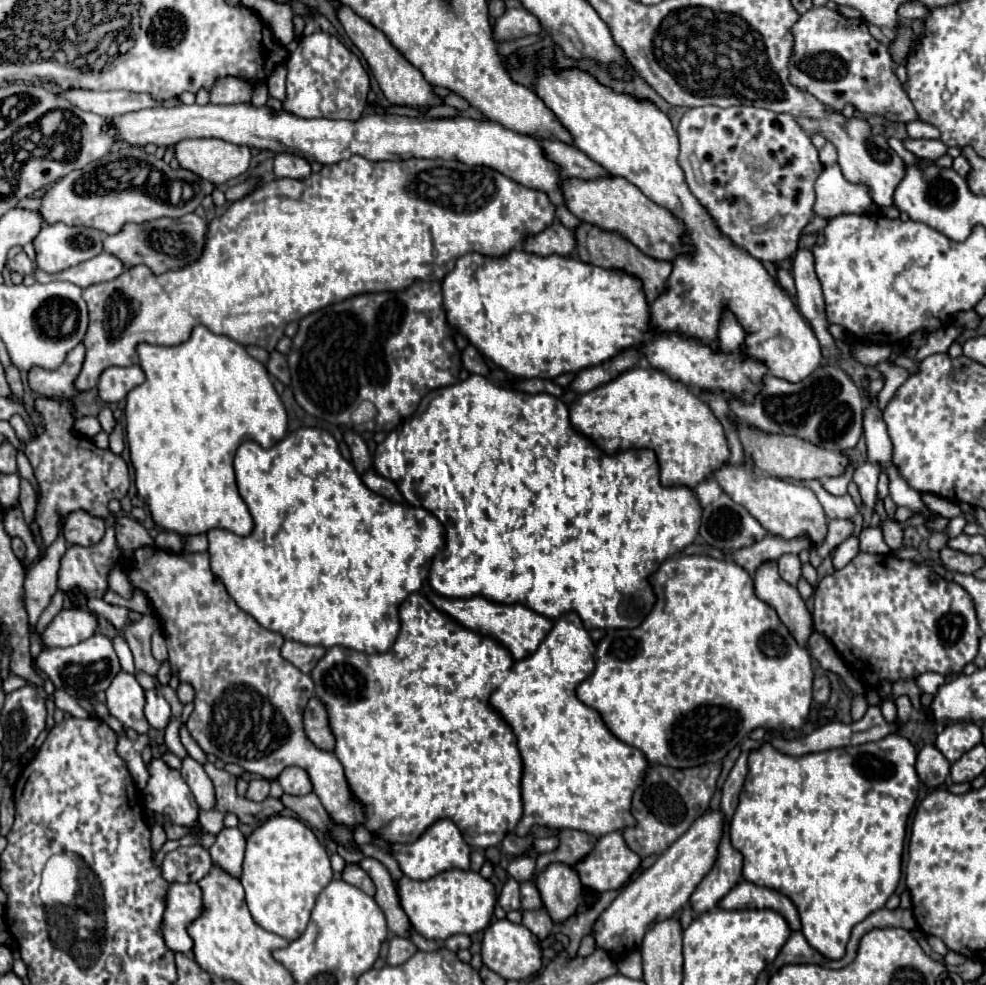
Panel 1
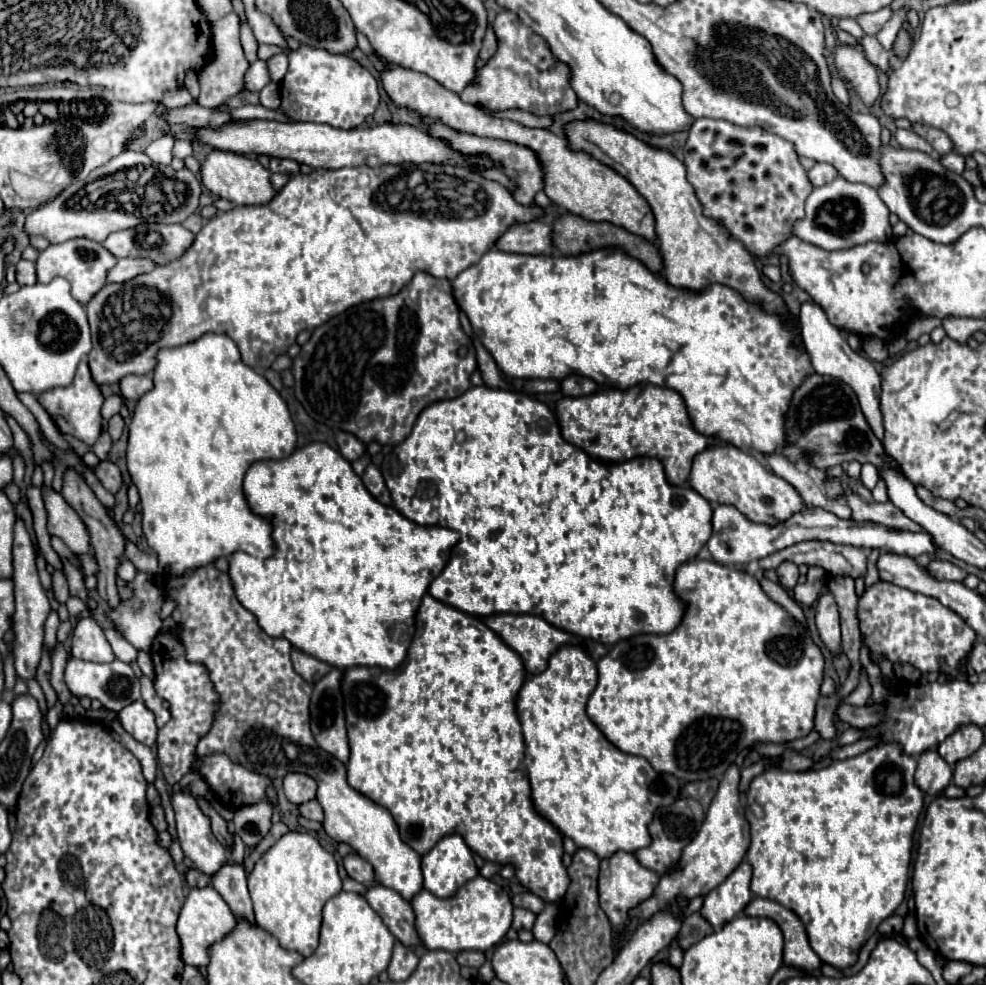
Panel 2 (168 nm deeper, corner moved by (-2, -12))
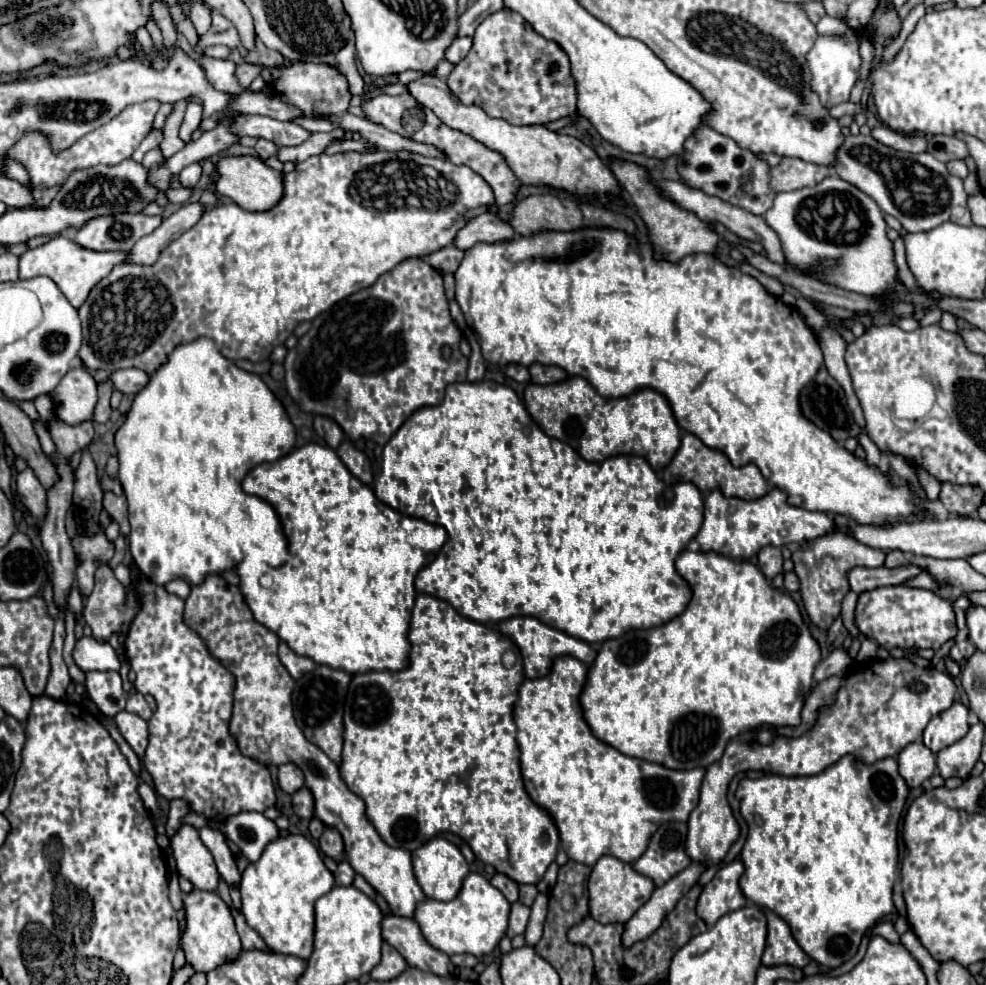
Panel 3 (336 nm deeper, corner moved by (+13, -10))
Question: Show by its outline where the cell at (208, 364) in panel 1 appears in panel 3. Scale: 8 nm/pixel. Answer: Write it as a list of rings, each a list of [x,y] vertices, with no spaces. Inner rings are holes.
[[[200,337],[200,339],[194,339],[192,343],[182,343],[178,345],[170,355],[168,355],[168,361],[164,365],[160,365],[152,375],[150,375],[150,381],[148,385],[136,393],[132,405],[130,405],[130,411],[124,419],[124,423],[120,425],[120,429],[116,431],[114,435],[114,447],[116,447],[116,453],[118,453],[118,463],[120,463],[120,471],[118,471],[118,479],[122,483],[122,489],[124,489],[124,495],[128,499],[128,515],[130,515],[130,553],[134,557],[134,563],[136,567],[144,573],[146,579],[152,579],[152,583],[156,585],[166,585],[168,581],[172,579],[184,579],[188,581],[190,585],[198,585],[208,573],[220,573],[220,571],[226,571],[226,569],[232,569],[236,563],[242,561],[242,551],[246,547],[256,547],[258,551],[264,551],[264,559],[268,559],[268,563],[272,567],[278,567],[282,565],[286,559],[288,559],[288,547],[286,547],[286,537],[282,533],[282,527],[280,527],[280,521],[278,521],[278,515],[276,511],[272,509],[272,505],[268,505],[266,501],[262,501],[260,497],[254,497],[254,495],[246,495],[242,491],[242,479],[246,477],[246,473],[256,467],[258,463],[264,463],[264,461],[276,461],[280,457],[284,457],[292,445],[294,445],[294,427],[290,423],[290,419],[286,417],[286,411],[284,407],[280,405],[280,401],[272,395],[272,391],[266,387],[266,383],[254,375],[254,373],[248,373],[240,367],[236,367],[230,359],[226,359],[224,355],[220,355],[220,351],[216,349],[216,343],[208,337]]]

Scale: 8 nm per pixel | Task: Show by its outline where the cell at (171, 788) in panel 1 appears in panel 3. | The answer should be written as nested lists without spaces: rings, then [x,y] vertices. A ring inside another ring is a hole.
[[[182,823],[174,837],[170,839],[170,847],[176,859],[178,873],[182,877],[186,877],[196,889],[216,891],[218,885],[216,863],[192,825]]]

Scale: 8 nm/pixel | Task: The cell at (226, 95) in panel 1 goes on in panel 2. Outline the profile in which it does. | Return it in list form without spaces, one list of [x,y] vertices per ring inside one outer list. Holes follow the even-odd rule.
[[[227,13],[219,21],[213,21],[211,33],[213,33],[211,43],[213,43],[213,51],[215,51],[215,61],[210,62],[201,71],[197,71],[197,79],[201,85],[201,93],[199,93],[197,103],[203,107],[219,107],[229,97],[235,97],[237,93],[241,93],[243,75],[249,67],[249,63],[243,55],[241,43],[239,43],[239,19],[235,13]]]

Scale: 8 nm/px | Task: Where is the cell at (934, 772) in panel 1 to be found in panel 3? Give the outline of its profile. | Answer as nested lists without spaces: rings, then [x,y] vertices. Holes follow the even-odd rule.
[[[916,741],[900,751],[898,765],[900,765],[900,775],[904,777],[908,787],[920,787],[924,781],[928,781],[934,775],[936,757],[928,747],[924,747],[922,741]]]

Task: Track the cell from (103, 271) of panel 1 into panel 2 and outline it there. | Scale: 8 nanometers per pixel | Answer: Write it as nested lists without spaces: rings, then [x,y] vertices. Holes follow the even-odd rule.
[[[125,257],[125,259],[119,259],[117,265],[111,269],[111,273],[107,275],[107,281],[109,283],[123,283],[123,281],[135,279],[137,275],[153,271],[155,267],[157,267],[157,263],[151,261],[151,259],[145,259],[145,257]]]

